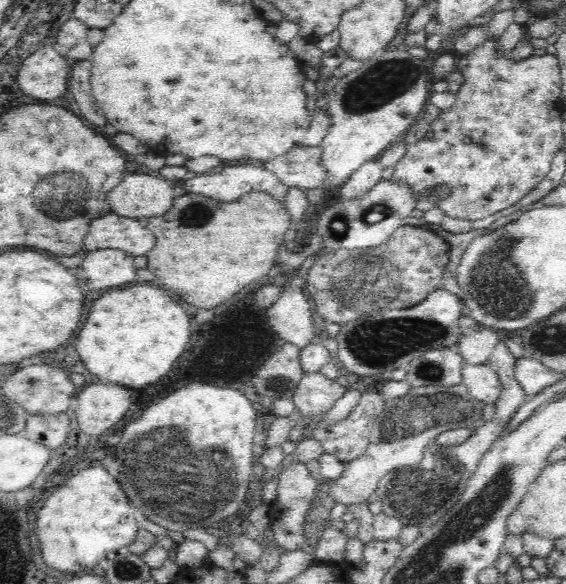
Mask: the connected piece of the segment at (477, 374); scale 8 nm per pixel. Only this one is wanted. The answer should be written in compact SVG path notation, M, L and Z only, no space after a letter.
M488 364L462 366L462 384L474 399L495 405L498 401L502 384L498 374Z

